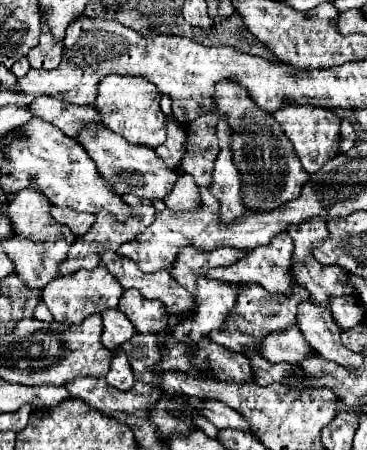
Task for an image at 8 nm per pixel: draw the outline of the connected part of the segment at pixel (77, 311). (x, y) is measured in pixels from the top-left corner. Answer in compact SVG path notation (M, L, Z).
M105 266L73 272L73 276L57 276L41 292L43 302L51 310L55 322L65 322L65 324L81 324L91 314L99 314L109 308L117 308L121 294L123 294L121 284L117 284L117 280L111 276L111 272Z

